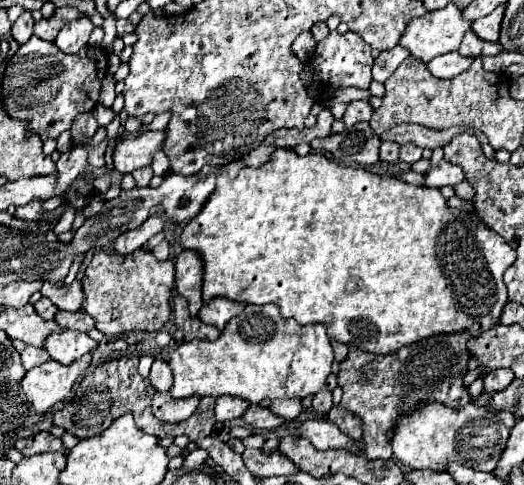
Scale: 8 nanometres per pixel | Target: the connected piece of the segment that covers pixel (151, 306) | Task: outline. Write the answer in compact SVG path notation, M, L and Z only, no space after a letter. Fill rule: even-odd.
M138 249L130 255L96 251L84 271L82 309L96 321L94 327L104 335L126 331L160 331L170 319L170 293L174 287L174 263L158 261L150 251Z

